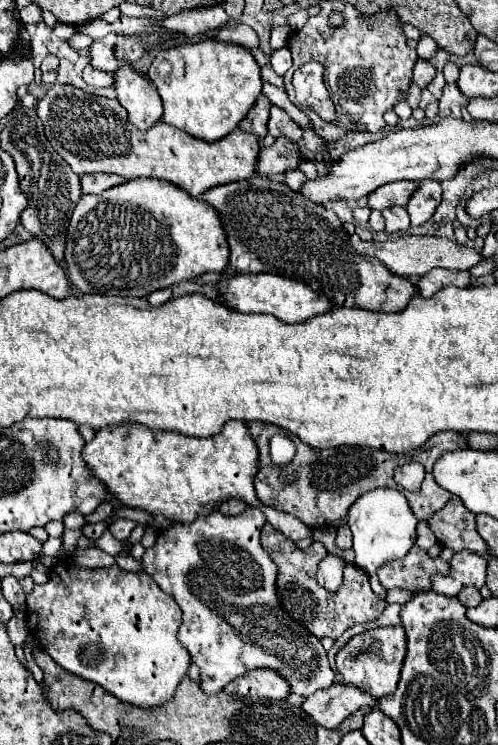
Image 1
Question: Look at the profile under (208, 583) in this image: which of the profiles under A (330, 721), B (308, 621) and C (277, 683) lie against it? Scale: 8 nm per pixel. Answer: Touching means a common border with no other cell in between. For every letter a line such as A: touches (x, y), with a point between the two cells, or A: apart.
A: touches (321, 688)
B: touches (276, 591)
C: touches (262, 667)

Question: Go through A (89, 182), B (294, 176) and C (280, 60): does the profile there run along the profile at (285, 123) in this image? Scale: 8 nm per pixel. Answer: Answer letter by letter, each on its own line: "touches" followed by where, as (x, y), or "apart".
A: apart
B: apart
C: apart

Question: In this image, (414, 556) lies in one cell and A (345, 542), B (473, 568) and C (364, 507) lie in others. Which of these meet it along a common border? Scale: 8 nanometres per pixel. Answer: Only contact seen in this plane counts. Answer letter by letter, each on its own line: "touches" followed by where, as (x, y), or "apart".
A: apart
B: touches (440, 574)
C: touches (395, 559)

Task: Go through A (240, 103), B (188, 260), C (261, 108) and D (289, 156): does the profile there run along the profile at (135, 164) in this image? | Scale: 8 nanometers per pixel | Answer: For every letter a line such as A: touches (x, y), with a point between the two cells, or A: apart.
A: touches (194, 135)
B: touches (166, 181)
C: touches (250, 132)
D: touches (257, 160)

